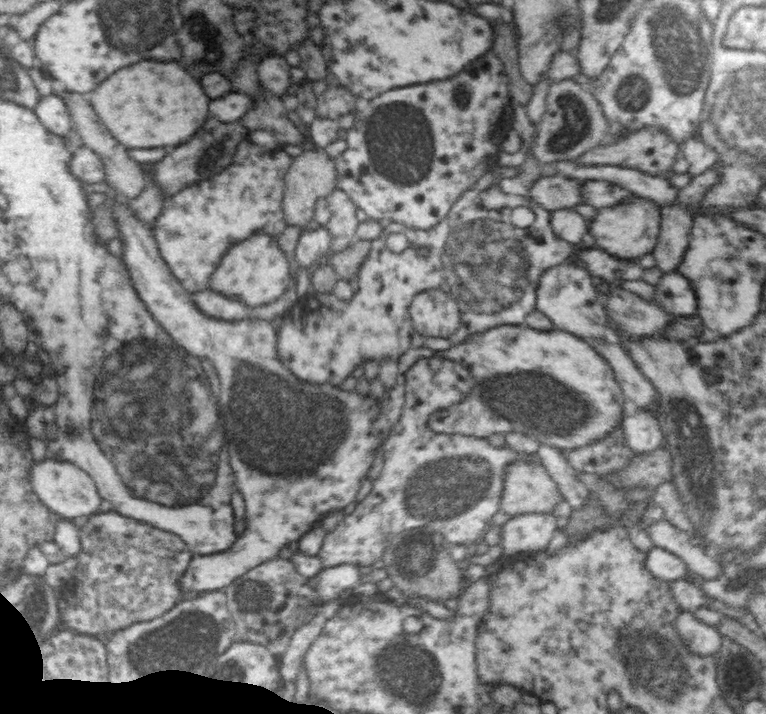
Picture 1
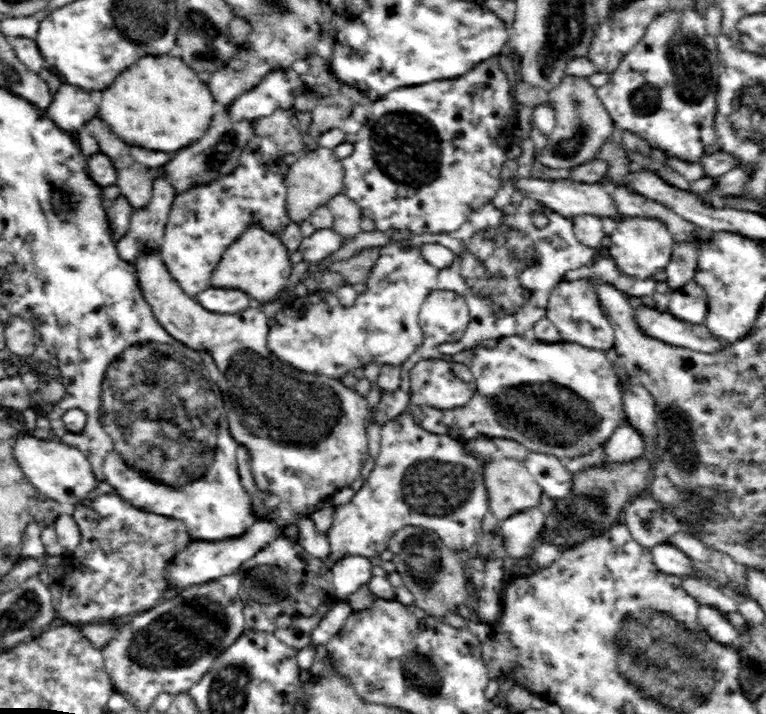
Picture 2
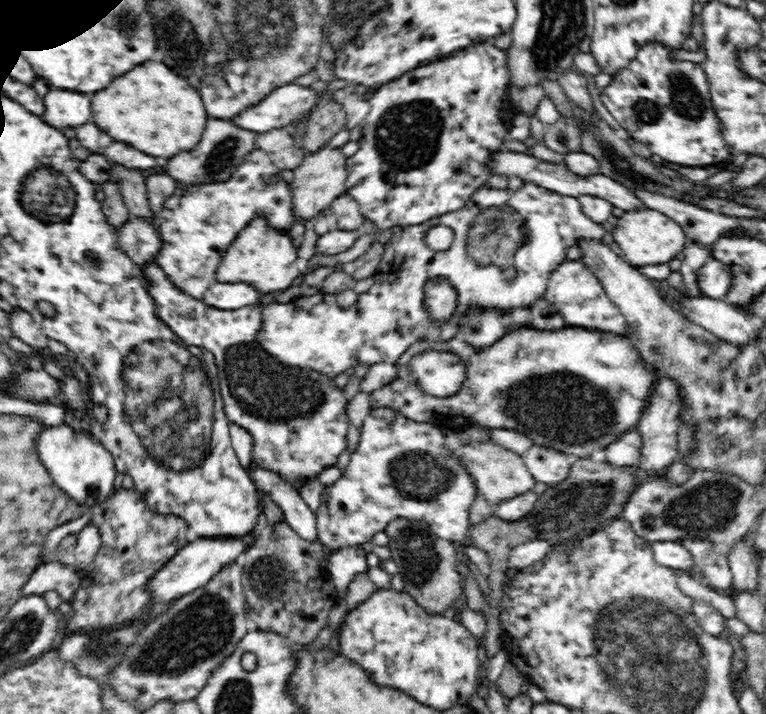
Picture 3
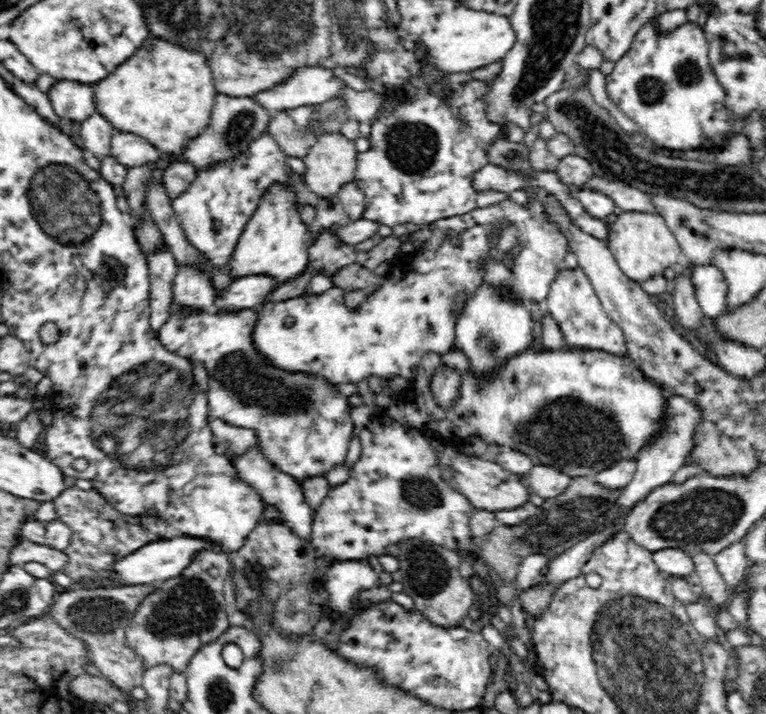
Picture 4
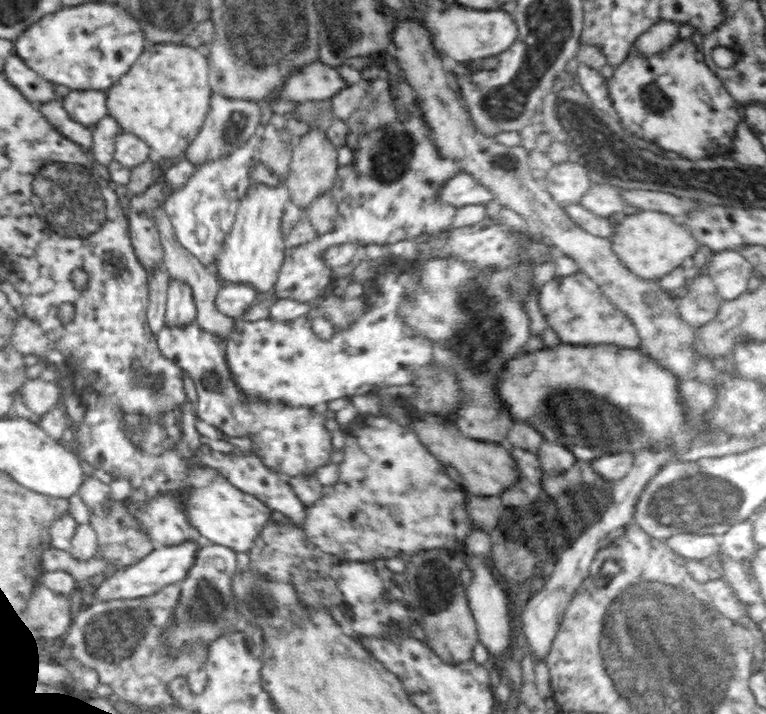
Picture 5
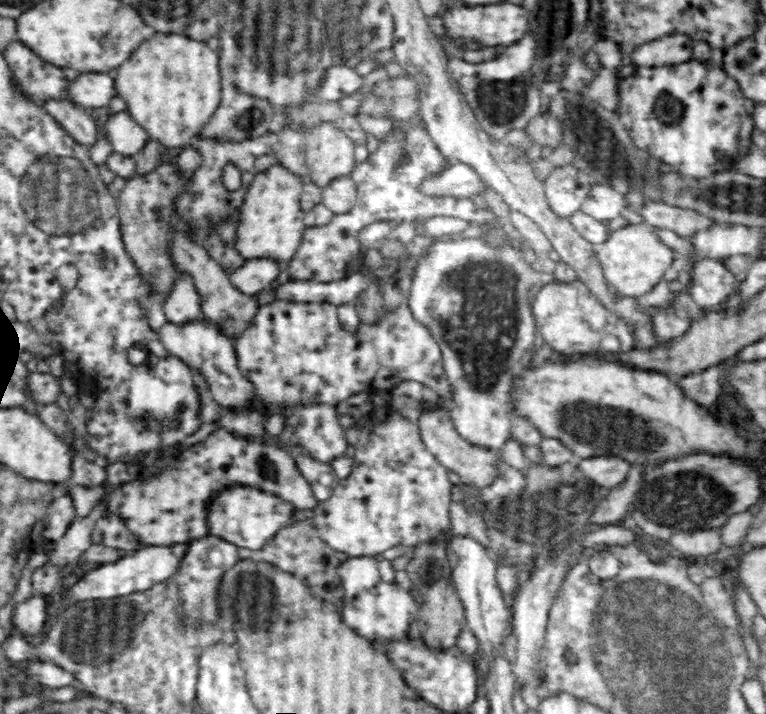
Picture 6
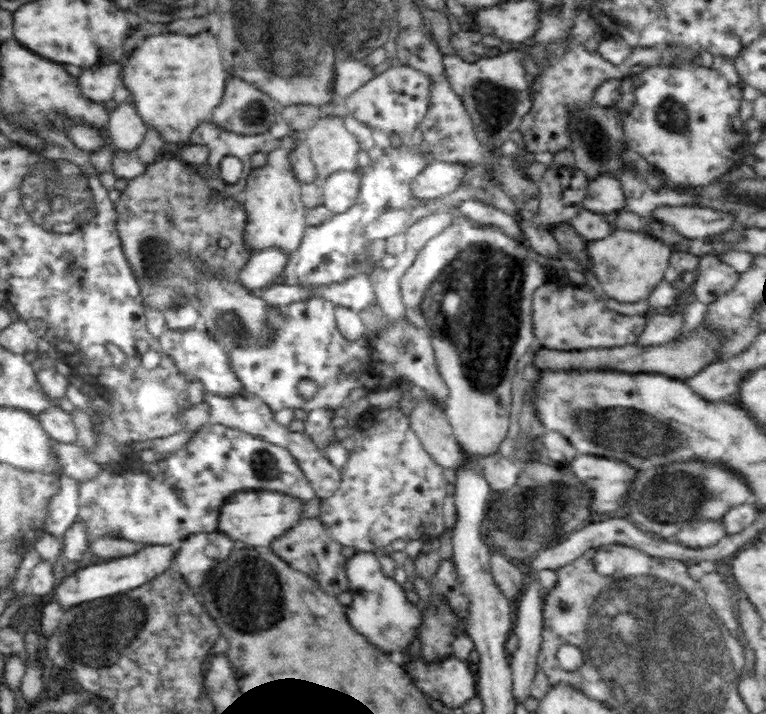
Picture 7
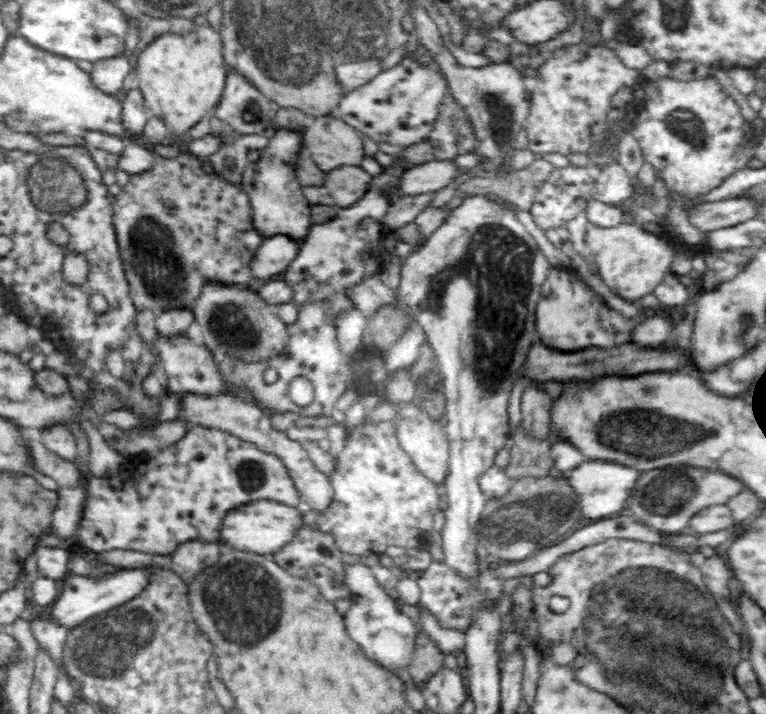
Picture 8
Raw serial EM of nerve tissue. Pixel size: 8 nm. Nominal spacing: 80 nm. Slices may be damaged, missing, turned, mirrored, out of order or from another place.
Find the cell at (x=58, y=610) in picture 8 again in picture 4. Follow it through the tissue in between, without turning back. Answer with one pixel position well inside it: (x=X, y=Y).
(x=156, y=562)

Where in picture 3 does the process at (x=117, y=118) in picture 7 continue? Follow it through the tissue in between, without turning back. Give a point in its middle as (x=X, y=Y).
(x=125, y=155)

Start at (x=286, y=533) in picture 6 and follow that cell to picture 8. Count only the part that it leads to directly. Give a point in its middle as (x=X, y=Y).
(x=312, y=555)

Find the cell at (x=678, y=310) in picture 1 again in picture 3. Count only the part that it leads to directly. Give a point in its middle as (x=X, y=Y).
(x=714, y=279)

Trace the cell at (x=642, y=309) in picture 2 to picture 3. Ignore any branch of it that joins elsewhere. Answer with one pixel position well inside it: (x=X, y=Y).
(x=718, y=317)

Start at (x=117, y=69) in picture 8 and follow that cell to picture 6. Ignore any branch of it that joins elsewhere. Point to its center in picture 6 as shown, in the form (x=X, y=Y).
(x=93, y=92)

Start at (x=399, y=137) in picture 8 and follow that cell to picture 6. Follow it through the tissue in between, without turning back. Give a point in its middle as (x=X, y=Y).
(x=397, y=99)

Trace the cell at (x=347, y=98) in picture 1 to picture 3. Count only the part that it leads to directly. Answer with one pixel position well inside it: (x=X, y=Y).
(x=327, y=120)

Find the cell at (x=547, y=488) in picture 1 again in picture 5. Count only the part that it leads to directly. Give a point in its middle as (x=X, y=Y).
(x=486, y=469)

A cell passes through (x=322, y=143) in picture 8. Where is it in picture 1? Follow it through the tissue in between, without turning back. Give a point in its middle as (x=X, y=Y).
(x=313, y=176)

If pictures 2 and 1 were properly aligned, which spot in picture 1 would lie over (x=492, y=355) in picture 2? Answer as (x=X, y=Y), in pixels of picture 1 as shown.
(x=485, y=348)

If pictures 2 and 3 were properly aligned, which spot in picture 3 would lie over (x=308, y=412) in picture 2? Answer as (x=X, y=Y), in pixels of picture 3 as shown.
(x=297, y=400)

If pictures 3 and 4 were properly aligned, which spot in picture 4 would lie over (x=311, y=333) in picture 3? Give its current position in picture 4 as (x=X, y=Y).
(x=319, y=330)

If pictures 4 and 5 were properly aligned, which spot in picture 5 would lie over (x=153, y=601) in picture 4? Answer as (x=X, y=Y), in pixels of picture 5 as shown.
(x=171, y=609)

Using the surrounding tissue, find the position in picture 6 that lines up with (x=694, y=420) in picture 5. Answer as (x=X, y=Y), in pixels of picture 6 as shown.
(x=686, y=421)

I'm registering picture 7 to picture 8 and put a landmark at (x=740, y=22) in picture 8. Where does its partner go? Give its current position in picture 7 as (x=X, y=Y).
(x=728, y=16)

